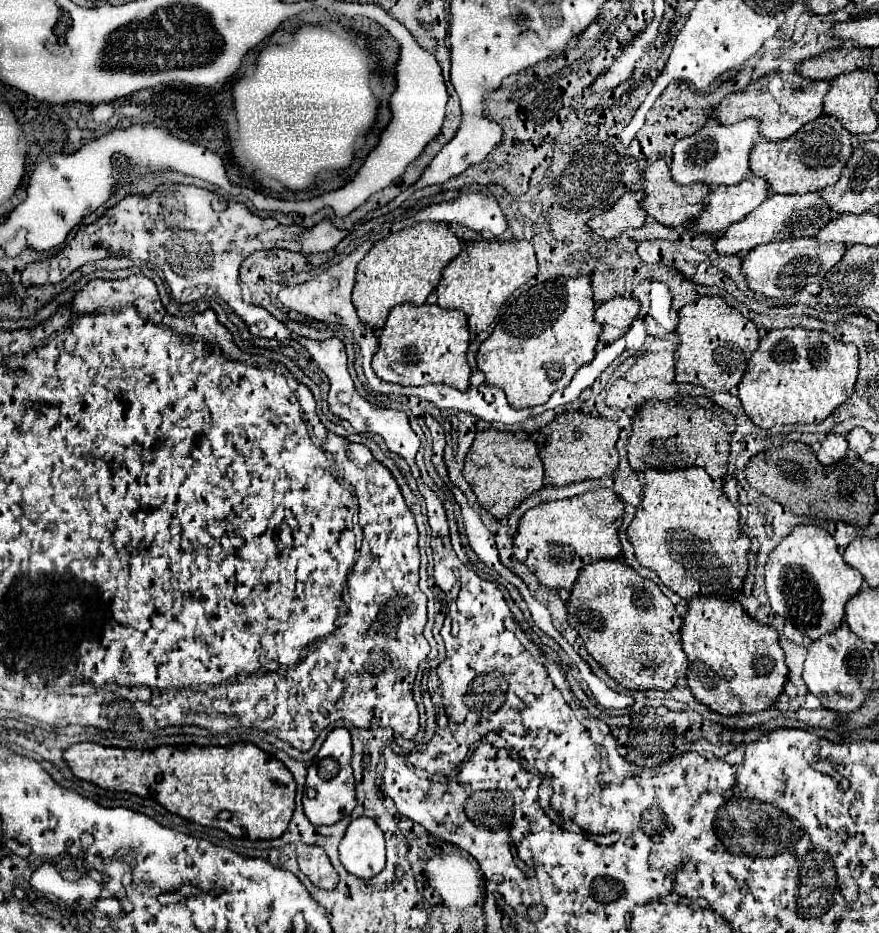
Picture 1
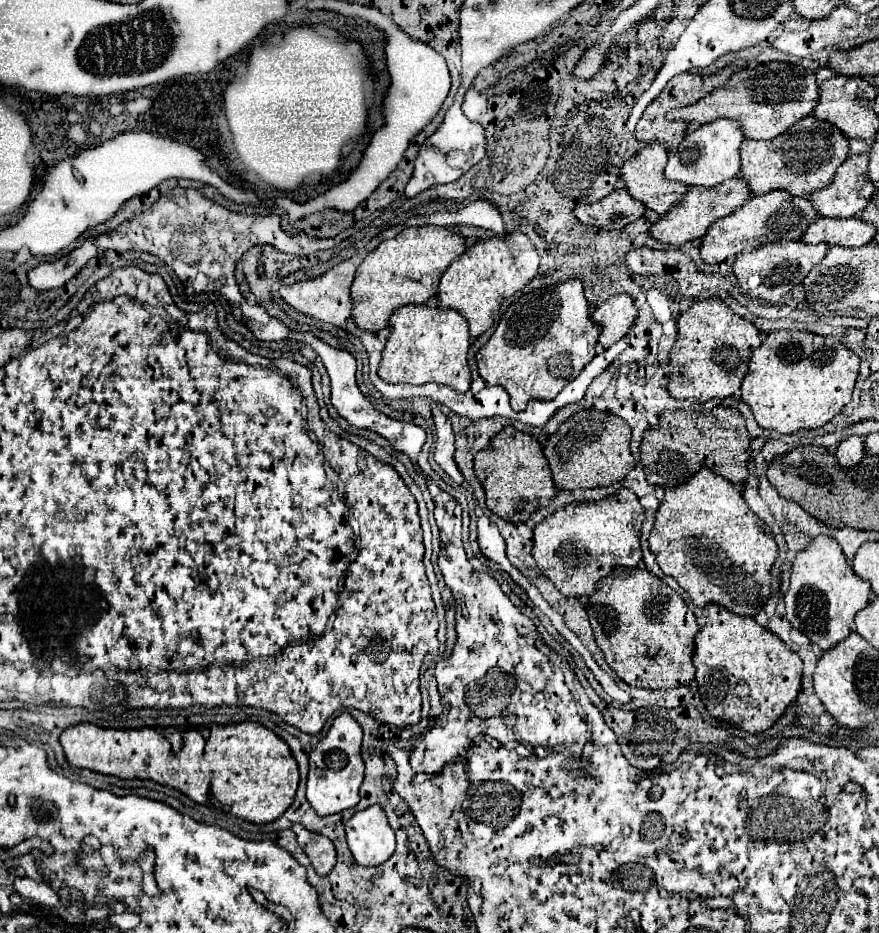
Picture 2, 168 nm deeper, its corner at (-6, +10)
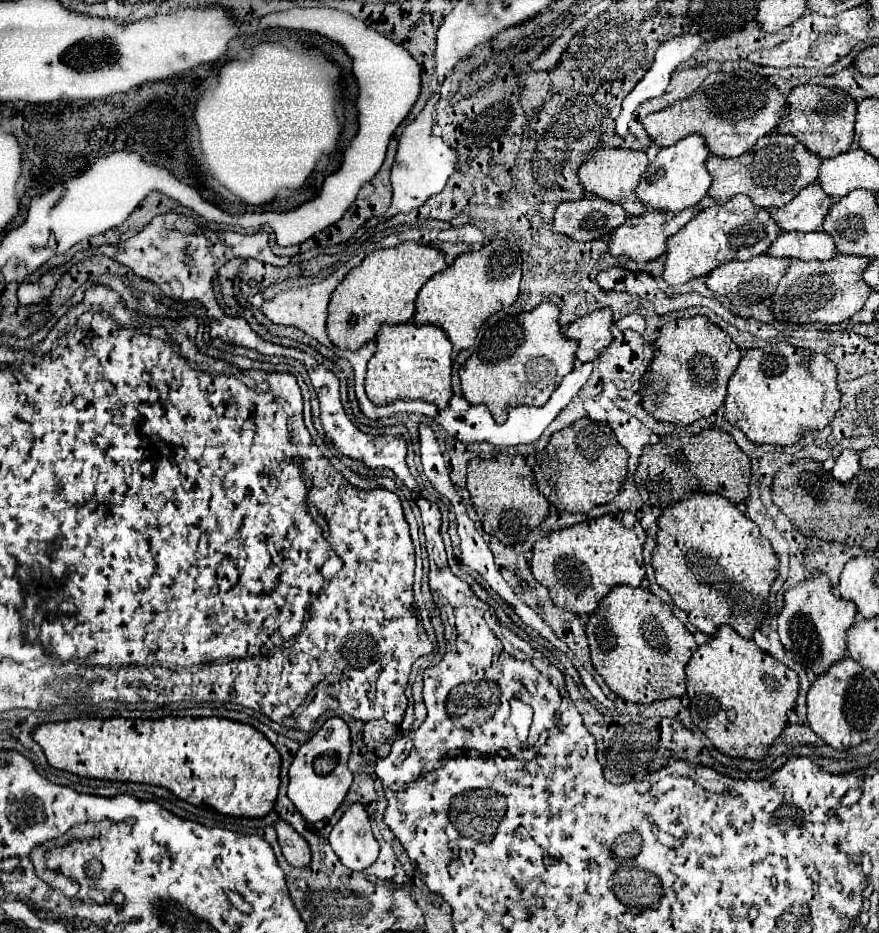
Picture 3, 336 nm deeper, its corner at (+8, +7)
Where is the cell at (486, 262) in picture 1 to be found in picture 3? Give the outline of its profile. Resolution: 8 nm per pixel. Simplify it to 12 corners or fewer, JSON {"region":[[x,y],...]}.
{"region":[[500,239],[456,257],[416,297],[414,323],[470,349],[514,305],[520,249]]}

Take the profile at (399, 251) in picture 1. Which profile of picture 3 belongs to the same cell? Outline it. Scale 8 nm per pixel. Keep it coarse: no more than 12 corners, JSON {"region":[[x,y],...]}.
{"region":[[412,241],[368,255],[332,293],[326,331],[356,351],[414,315],[446,261]]}

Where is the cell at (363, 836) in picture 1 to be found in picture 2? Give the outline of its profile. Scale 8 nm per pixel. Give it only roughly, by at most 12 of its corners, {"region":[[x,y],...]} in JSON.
{"region":[[380,806],[346,822],[360,866],[394,854],[394,830]]}

